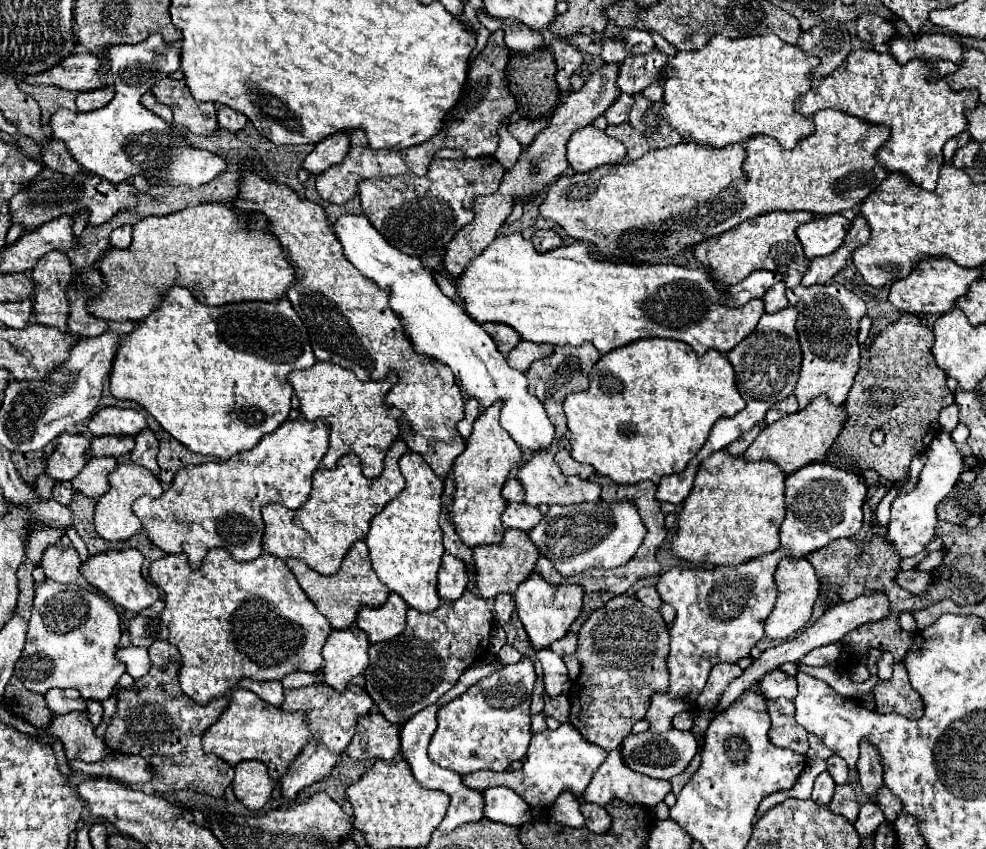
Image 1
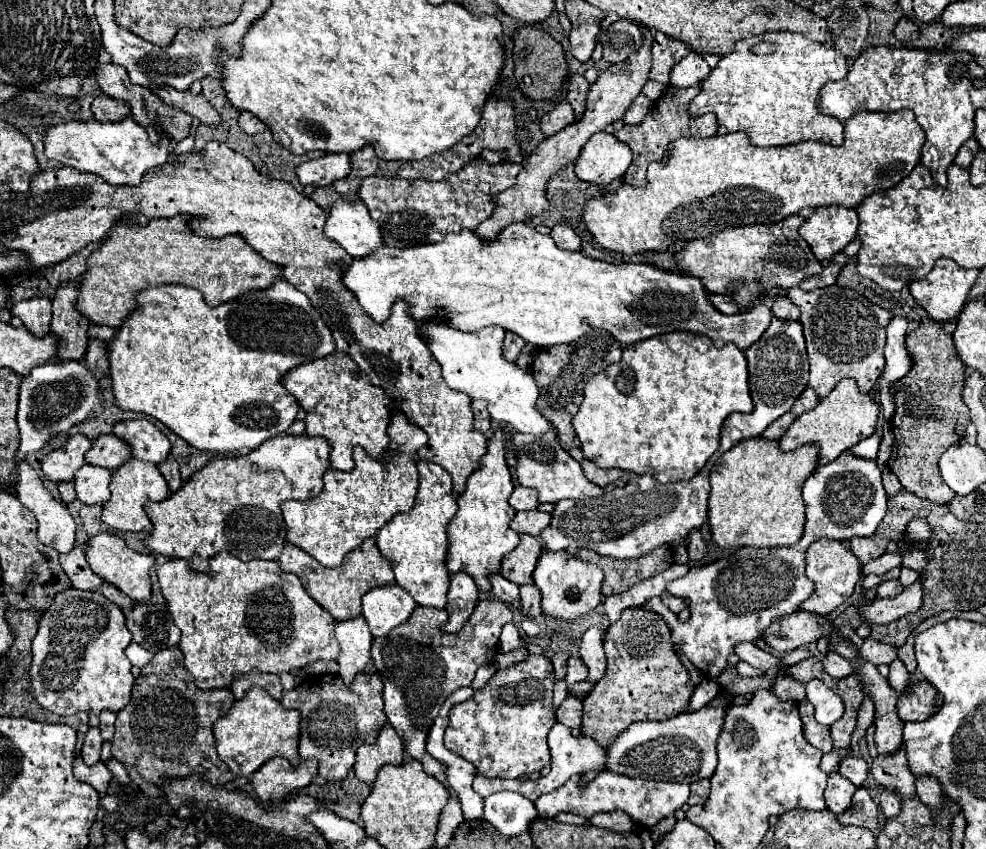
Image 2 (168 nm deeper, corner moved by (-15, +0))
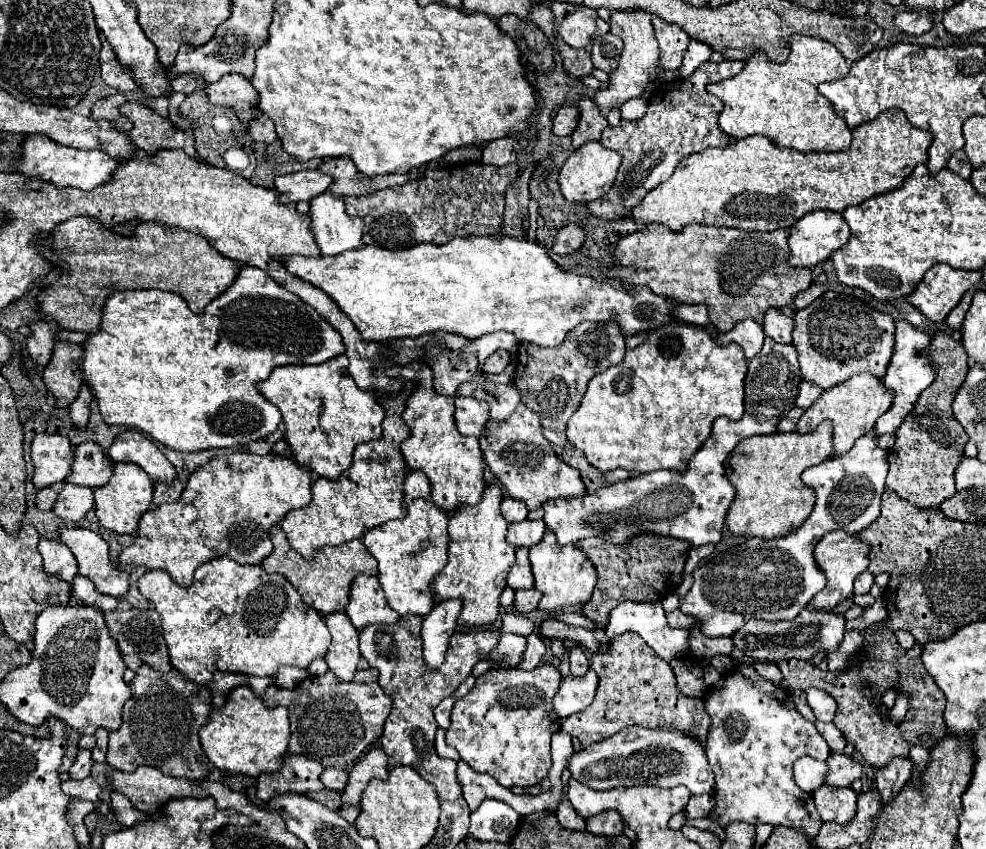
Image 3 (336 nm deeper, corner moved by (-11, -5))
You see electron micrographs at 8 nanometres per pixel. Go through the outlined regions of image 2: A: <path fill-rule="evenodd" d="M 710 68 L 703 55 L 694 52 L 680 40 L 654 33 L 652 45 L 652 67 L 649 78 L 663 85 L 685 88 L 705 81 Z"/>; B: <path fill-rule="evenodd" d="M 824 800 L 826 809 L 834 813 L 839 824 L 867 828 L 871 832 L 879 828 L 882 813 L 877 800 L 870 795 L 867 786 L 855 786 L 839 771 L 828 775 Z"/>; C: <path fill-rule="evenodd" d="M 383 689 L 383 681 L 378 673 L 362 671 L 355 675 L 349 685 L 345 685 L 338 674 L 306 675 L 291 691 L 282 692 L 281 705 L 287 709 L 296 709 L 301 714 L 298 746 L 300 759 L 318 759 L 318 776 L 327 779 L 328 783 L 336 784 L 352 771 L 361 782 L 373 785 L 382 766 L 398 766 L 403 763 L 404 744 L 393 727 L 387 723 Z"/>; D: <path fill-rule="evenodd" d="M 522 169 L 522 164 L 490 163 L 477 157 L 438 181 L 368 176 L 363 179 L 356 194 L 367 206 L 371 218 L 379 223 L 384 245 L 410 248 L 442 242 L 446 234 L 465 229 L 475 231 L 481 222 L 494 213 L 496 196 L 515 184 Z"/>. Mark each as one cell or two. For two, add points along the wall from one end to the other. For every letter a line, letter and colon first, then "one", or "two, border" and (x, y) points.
A: two, border (691, 52), (684, 56), (670, 70), (670, 84)
B: two, border (858, 787), (852, 796), (850, 805), (835, 816)
C: two, border (387, 724), (378, 732), (372, 743), (363, 744), (357, 749), (352, 770)
D: one

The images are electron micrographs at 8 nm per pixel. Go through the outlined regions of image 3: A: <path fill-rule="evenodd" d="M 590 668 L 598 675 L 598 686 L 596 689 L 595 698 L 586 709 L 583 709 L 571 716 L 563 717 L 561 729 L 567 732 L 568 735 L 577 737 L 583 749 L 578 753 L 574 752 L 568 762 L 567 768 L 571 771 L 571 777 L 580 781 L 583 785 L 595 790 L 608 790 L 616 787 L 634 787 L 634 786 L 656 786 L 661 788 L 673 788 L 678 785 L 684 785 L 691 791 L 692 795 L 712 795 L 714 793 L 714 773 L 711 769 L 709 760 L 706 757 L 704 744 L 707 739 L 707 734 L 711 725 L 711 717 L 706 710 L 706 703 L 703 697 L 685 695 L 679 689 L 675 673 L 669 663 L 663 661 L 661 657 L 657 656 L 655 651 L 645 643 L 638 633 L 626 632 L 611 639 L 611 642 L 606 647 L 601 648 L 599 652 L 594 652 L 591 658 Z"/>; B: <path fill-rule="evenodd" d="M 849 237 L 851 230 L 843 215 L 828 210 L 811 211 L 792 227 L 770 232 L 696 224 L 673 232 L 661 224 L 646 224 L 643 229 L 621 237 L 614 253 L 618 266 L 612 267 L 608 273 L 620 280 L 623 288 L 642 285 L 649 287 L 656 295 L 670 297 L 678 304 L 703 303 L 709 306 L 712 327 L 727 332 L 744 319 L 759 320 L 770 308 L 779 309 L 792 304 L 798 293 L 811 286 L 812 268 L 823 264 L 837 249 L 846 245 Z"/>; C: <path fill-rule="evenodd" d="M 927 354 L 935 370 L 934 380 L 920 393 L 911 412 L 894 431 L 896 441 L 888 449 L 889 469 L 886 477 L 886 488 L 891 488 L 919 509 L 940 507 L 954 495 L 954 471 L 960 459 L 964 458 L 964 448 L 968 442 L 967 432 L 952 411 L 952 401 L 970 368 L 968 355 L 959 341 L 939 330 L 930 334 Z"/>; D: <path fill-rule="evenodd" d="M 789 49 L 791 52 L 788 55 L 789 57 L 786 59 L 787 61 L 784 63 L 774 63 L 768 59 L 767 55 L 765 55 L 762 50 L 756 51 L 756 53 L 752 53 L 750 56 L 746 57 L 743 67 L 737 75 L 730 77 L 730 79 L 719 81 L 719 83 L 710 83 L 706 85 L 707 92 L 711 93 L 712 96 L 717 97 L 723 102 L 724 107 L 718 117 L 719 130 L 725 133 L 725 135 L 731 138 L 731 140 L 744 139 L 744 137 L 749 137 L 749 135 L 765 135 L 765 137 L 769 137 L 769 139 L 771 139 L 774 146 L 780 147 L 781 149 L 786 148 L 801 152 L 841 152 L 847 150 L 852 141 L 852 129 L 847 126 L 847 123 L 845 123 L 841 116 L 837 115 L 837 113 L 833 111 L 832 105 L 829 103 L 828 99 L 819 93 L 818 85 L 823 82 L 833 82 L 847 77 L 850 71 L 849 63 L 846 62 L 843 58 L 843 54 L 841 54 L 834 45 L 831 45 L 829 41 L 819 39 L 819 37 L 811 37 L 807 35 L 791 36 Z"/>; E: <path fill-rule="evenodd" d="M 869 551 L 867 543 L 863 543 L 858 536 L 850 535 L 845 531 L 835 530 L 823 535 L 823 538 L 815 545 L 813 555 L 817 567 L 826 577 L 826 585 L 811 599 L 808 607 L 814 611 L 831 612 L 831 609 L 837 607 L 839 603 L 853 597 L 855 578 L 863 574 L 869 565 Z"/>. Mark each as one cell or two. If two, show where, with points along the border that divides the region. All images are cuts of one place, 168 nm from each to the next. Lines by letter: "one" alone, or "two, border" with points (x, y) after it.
A: two, border (703, 744), (688, 732), (670, 728), (650, 728), (631, 725), (583, 748)
B: two, border (790, 228), (787, 240), (789, 249), (788, 262), (791, 265), (811, 268)
C: one
D: one
E: one

